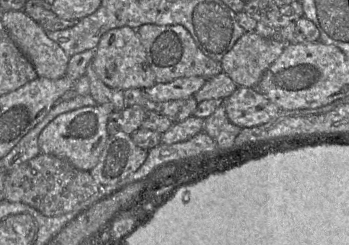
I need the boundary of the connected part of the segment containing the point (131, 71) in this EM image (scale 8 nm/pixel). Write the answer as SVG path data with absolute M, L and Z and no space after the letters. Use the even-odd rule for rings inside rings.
M128 26L111 29L101 37L94 50L92 65L98 77L112 88L146 89L156 84L155 74L148 63L140 37L135 29Z

